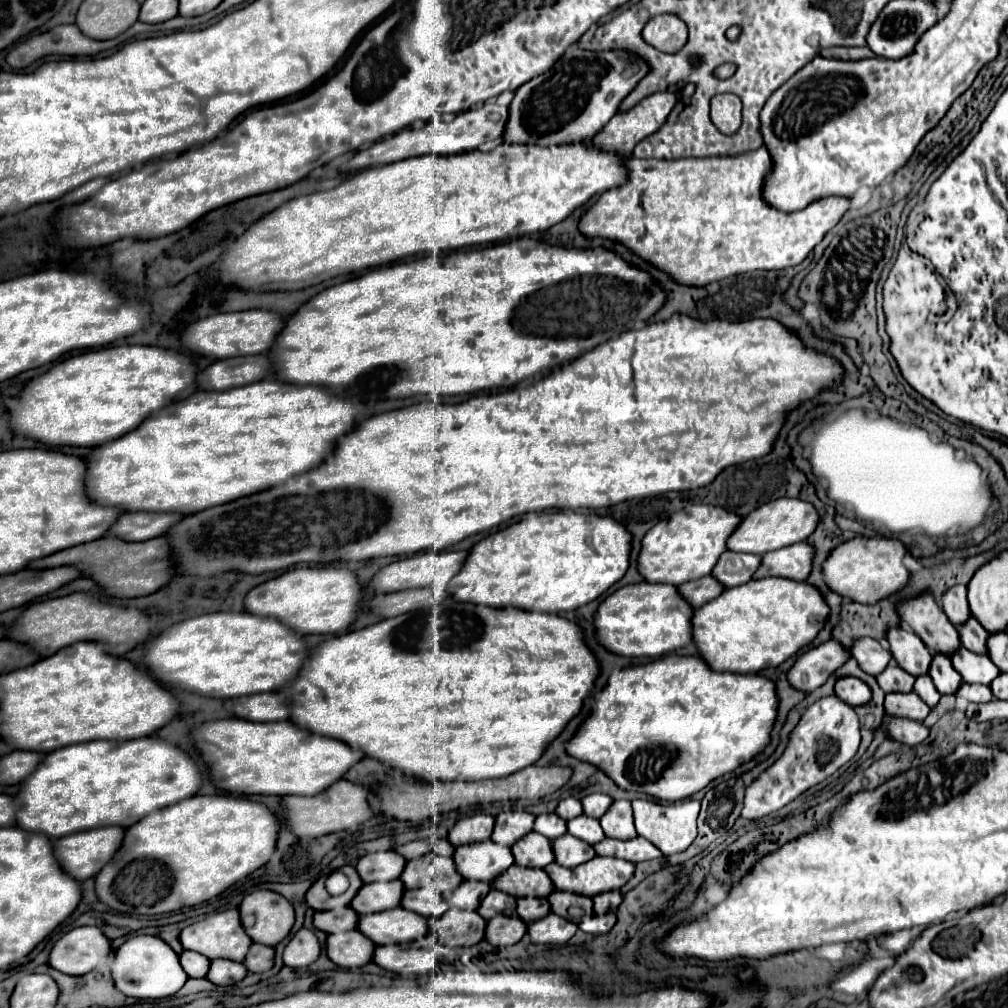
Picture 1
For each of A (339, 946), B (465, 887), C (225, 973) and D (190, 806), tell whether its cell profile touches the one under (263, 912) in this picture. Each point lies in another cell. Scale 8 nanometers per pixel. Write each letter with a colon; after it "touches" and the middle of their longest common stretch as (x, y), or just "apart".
A: apart
B: apart
C: apart
D: apart

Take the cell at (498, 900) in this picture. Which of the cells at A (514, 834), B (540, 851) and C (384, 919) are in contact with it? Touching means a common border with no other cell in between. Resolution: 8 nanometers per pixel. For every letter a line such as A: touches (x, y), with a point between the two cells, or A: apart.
A: apart
B: apart
C: apart

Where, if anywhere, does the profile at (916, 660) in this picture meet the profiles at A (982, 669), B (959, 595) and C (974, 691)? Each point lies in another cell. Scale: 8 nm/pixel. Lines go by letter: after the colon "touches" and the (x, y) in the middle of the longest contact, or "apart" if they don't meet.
A: apart
B: apart
C: apart

